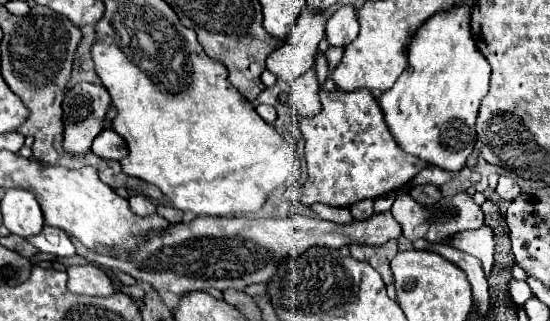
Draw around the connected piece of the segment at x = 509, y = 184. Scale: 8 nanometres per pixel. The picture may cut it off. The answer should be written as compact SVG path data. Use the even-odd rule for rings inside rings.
M500 176L500 182L498 182L498 186L496 186L496 194L498 194L500 198L504 198L504 200L514 200L514 198L520 194L520 186L518 186L512 178Z

